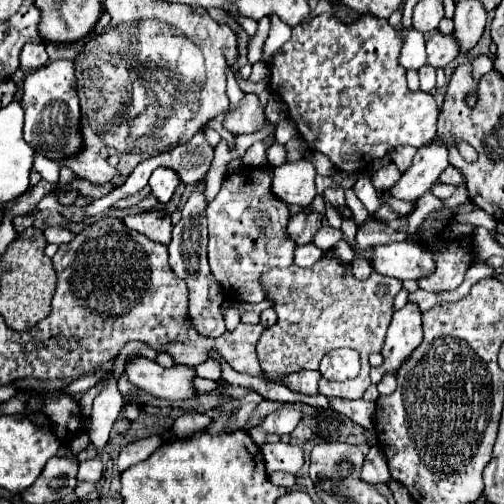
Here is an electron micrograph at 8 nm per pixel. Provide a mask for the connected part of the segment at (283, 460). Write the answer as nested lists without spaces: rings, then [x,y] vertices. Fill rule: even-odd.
[[[267,443],[260,447],[265,467],[271,471],[287,471],[291,475],[299,472],[304,464],[303,447],[291,443]],[[267,451],[271,451],[267,455]]]

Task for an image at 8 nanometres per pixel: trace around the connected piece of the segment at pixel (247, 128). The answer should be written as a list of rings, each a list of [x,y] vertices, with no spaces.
[[[249,93],[243,97],[243,101],[227,115],[223,121],[223,127],[231,133],[253,133],[263,127],[265,115],[263,115],[263,105],[257,95]]]

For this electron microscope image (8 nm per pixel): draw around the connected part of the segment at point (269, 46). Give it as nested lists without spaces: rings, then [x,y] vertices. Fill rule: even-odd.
[[[269,15],[269,17],[271,17],[271,31],[269,31],[269,37],[263,45],[263,53],[259,59],[259,63],[267,67],[271,65],[275,55],[281,51],[281,47],[291,39],[291,27],[285,25],[281,19],[277,19],[277,15]]]

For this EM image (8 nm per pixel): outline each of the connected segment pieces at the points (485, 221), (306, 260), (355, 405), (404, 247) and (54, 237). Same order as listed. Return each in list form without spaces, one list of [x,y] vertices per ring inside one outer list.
[[[475,209],[467,215],[459,215],[459,217],[455,217],[455,221],[461,221],[461,223],[473,225],[473,227],[485,227],[485,229],[495,229],[495,225],[497,225],[497,221],[493,221],[493,217],[489,213],[485,213],[483,209]]]
[[[307,243],[307,245],[301,245],[295,249],[295,263],[299,267],[311,267],[321,257],[323,257],[323,251],[317,249],[317,245],[313,245],[313,243]]]
[[[329,399],[329,405],[337,413],[353,419],[363,429],[373,429],[375,427],[375,403],[367,403],[363,399],[357,399],[357,401]]]
[[[409,241],[403,243],[391,243],[391,245],[377,245],[373,265],[383,275],[393,275],[397,279],[415,279],[429,277],[435,269],[433,251],[423,245],[409,245]]]
[[[47,227],[43,233],[45,233],[47,243],[57,243],[57,245],[69,243],[75,237],[75,233],[69,231],[69,229],[65,229],[65,227]]]

